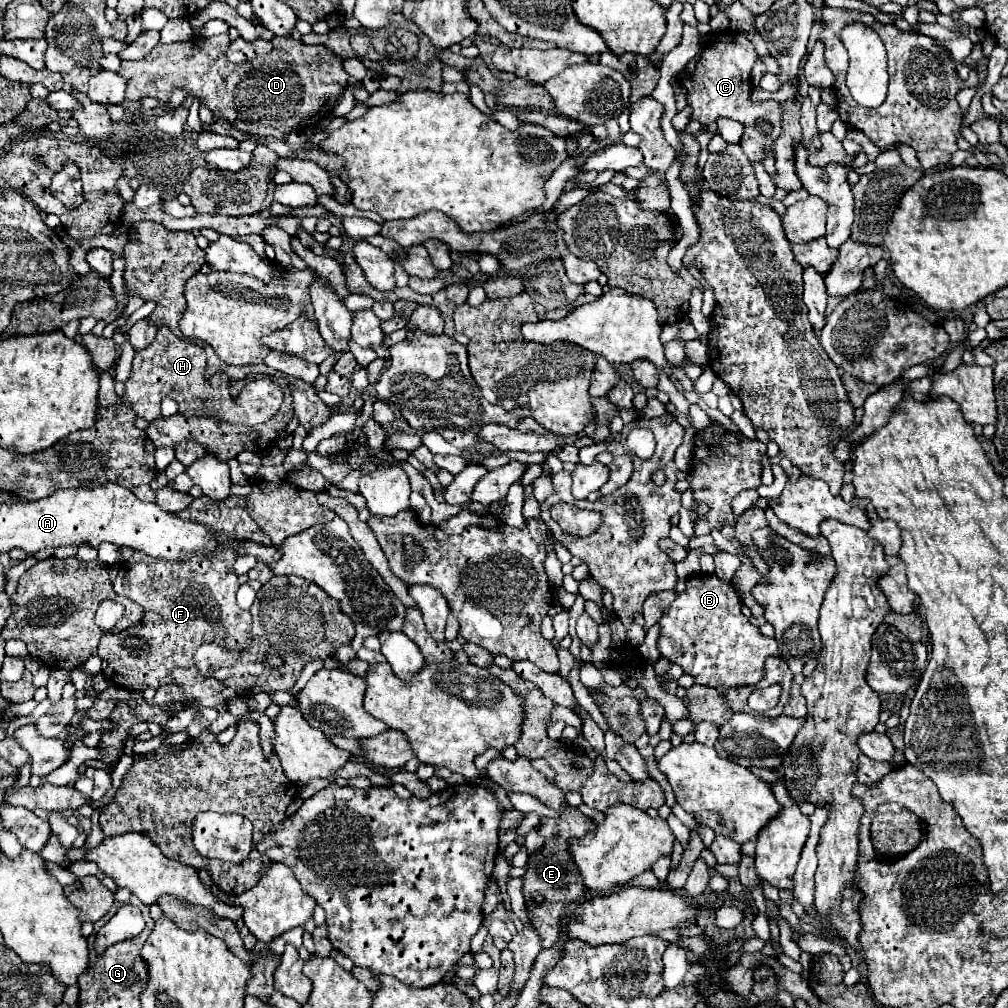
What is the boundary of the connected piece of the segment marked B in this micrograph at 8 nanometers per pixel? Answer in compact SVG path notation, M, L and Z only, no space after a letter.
M696 575L686 581L686 589L678 593L672 605L660 617L662 635L658 637L658 651L670 663L678 663L686 675L694 677L694 683L714 687L714 689L730 689L756 685L764 677L764 663L768 657L780 657L776 639L764 637L758 627L754 627L740 611L742 601L732 587L732 583L720 581L716 575Z

